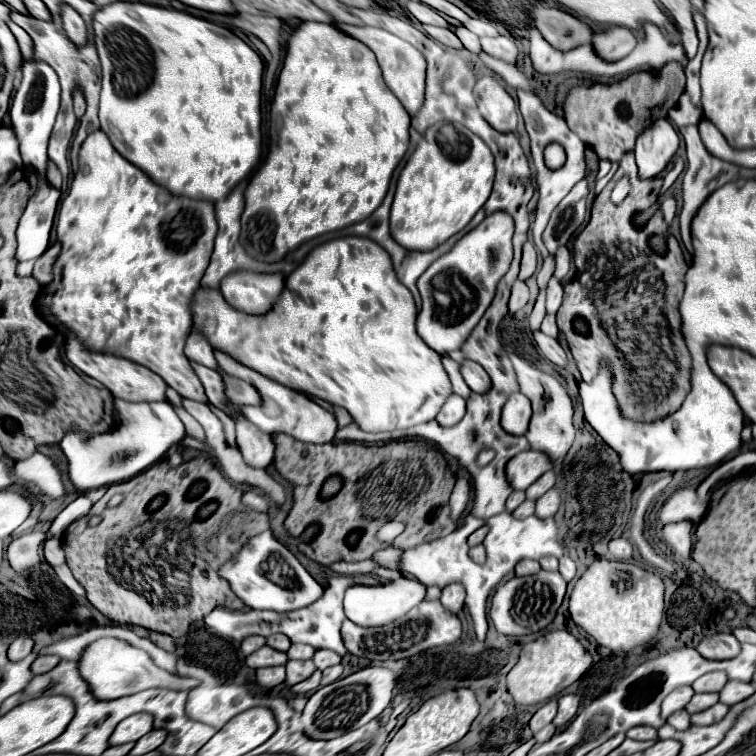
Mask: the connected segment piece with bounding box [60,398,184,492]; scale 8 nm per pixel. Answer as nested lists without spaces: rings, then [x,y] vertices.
[[[118,398],[114,402],[114,422],[116,428],[112,432],[90,436],[80,428],[70,428],[60,440],[60,448],[68,460],[68,476],[80,492],[124,482],[144,472],[164,458],[172,444],[184,438],[184,426],[168,400],[136,404]]]

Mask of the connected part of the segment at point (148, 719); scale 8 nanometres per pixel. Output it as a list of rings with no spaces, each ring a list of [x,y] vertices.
[[[140,712],[140,714],[132,714],[128,718],[124,718],[116,730],[110,736],[110,746],[114,744],[124,744],[124,742],[136,742],[140,740],[146,732],[150,732],[152,726],[152,714]]]

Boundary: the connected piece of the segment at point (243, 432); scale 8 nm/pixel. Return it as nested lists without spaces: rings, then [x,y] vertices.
[[[236,418],[236,442],[248,466],[268,468],[274,462],[274,442],[270,434],[260,432],[244,418]]]

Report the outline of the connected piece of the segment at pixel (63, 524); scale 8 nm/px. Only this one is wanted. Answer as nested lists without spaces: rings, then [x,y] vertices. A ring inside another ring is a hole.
[[[80,494],[74,502],[70,502],[70,504],[54,518],[54,522],[52,522],[52,526],[50,526],[50,534],[52,534],[52,536],[62,534],[74,520],[86,516],[90,508],[92,508],[92,500],[88,500],[84,494]]]

